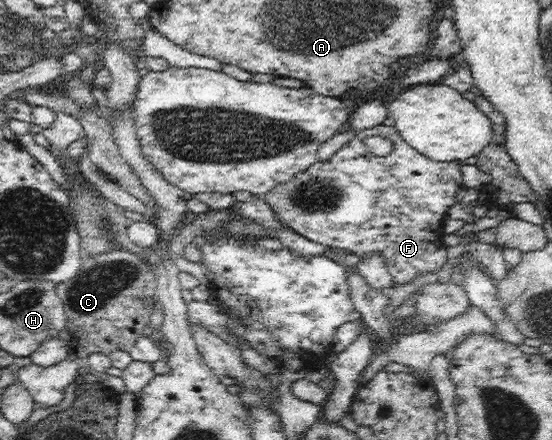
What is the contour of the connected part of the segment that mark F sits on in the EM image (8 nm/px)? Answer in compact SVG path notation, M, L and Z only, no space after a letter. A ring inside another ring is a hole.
M379 124L374 128L357 132L343 145L328 162L317 161L308 170L300 172L294 180L276 186L264 197L268 207L274 211L274 217L286 229L292 229L328 248L337 247L341 253L352 252L358 257L380 253L389 273L394 279L392 287L399 287L421 274L440 272L446 262L446 246L443 243L443 223L447 211L457 202L457 194L464 188L461 162L437 162L411 148L400 136L394 125ZM383 136L394 144L392 156L375 158L370 155L364 138Z

